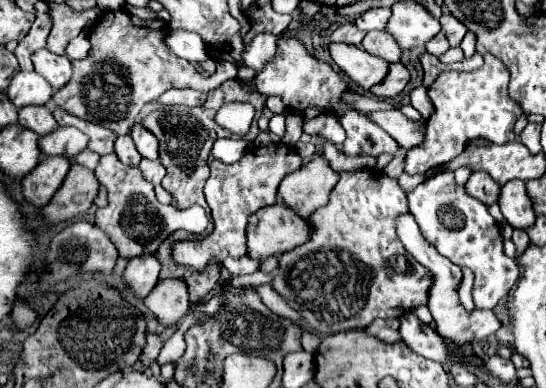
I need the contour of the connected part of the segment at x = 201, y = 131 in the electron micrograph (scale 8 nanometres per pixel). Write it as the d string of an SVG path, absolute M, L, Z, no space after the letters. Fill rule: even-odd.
M238 79L226 81L224 85L210 91L208 99L206 99L206 103L202 107L196 107L196 109L188 109L188 107L156 107L144 117L142 125L148 131L152 131L156 135L158 143L160 143L160 149L158 149L160 151L160 163L166 169L166 175L162 179L162 187L174 197L174 201L178 203L176 205L178 209L188 209L190 205L202 205L204 209L208 209L206 199L204 199L204 183L206 183L206 179L210 175L208 157L210 157L212 143L218 137L234 137L230 131L218 127L218 123L214 121L214 115L224 103L232 103L232 101L248 101L256 109L250 131L244 137L246 141L252 143L256 139L256 135L258 135L256 121L262 115L266 97L260 95L258 91L248 91L246 87L242 87L242 83Z

